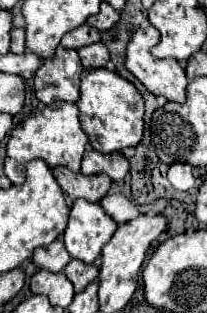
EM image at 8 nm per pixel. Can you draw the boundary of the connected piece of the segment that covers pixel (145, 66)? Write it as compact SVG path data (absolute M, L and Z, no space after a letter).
M150 26L146 30L138 30L130 44L128 44L128 52L126 52L126 68L146 86L148 92L156 94L156 96L164 96L166 100L172 100L172 102L184 102L186 100L186 86L188 86L188 78L186 78L186 72L184 68L172 60L172 58L166 58L166 60L158 60L150 54L150 50L160 42L160 32Z

